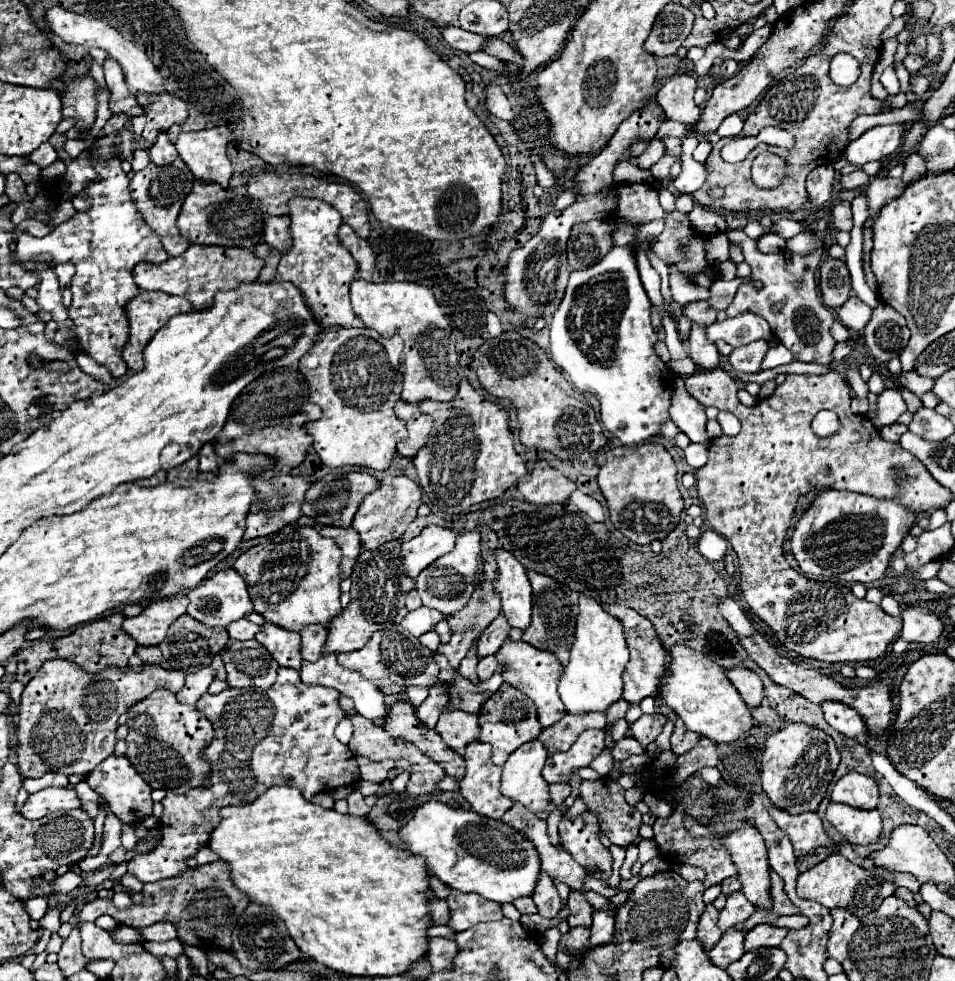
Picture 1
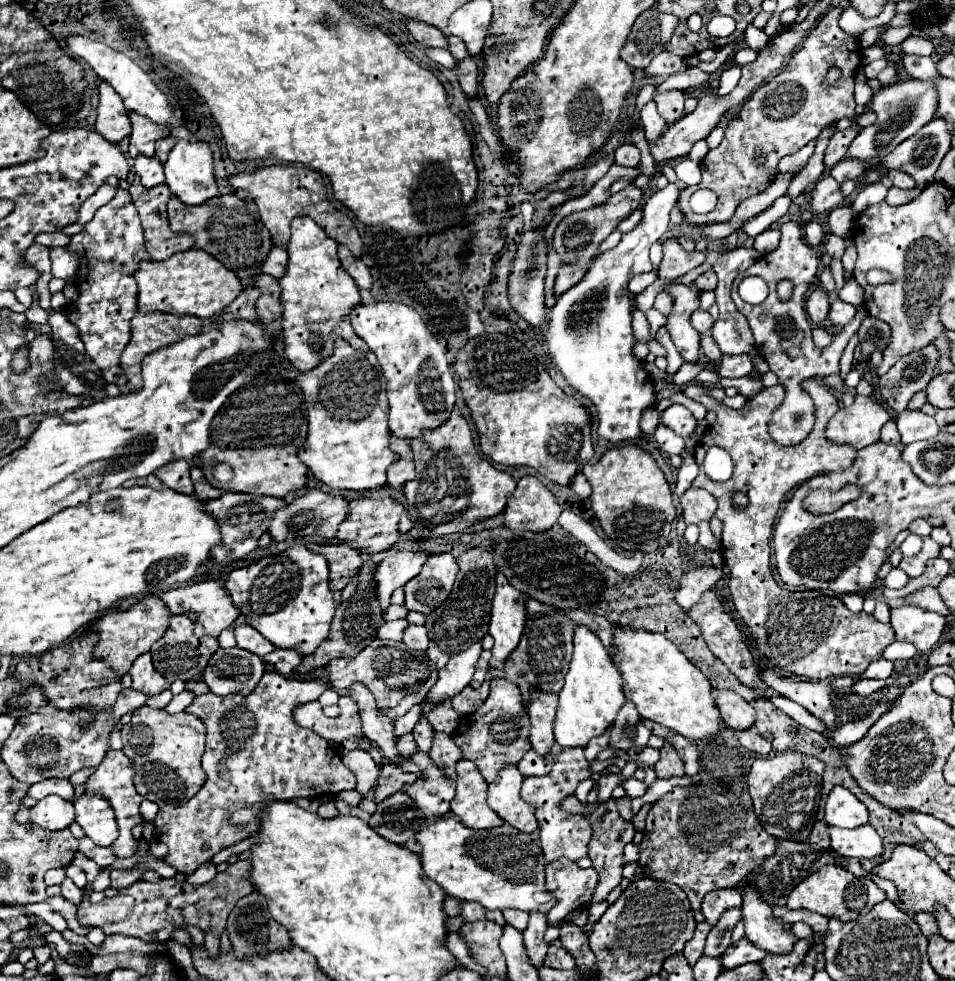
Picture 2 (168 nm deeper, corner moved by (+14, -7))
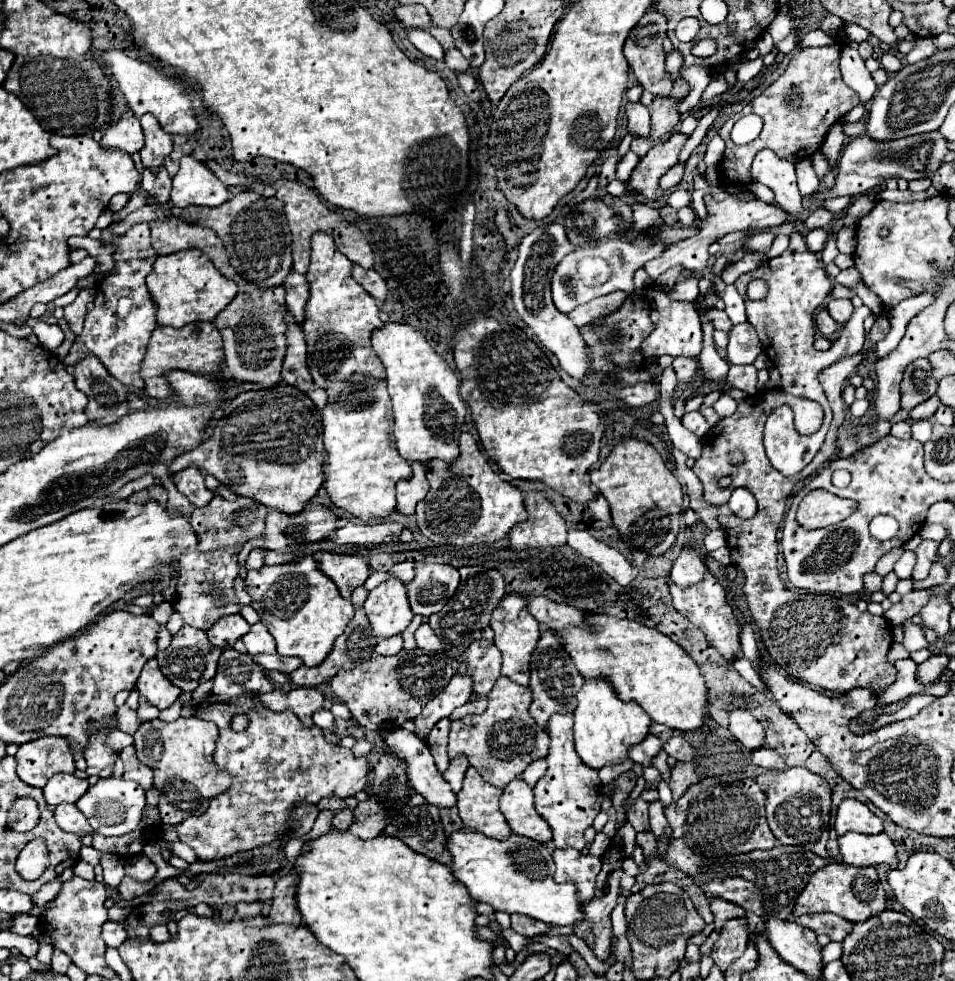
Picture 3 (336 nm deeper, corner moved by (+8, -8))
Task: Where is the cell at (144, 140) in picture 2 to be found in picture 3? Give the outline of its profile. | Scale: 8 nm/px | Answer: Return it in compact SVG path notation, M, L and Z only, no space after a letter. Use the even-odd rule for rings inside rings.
M142 115L140 123L142 123L142 129L144 129L144 137L146 137L146 145L140 151L142 163L148 169L156 169L170 155L170 151L172 151L172 137L170 137L170 133L166 133L158 125L158 121L152 115Z

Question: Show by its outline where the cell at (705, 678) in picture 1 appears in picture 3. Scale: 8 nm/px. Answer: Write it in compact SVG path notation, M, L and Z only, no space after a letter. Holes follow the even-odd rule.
M590 615L588 623L594 625L594 635L580 627L568 627L558 633L582 677L606 677L620 699L636 701L654 723L678 731L694 731L704 725L708 715L706 681L698 665L678 643L630 619Z

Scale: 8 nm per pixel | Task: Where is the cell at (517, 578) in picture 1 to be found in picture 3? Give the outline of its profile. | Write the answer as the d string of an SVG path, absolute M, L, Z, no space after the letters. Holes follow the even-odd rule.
M508 593L500 601L500 605L494 609L492 619L490 619L490 627L496 633L494 645L502 653L502 675L510 677L512 681L516 681L520 685L528 685L530 657L532 657L532 651L534 651L536 641L540 637L540 627L538 627L538 621L534 621L534 617L530 617L530 611L526 609L526 599L518 593Z

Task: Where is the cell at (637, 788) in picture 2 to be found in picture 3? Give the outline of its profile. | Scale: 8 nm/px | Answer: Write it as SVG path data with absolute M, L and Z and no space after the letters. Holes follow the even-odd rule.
M656 799L656 801L650 801L650 829L656 837L660 837L662 833L670 833L670 827L668 827L668 821L664 817L664 811L662 811L662 803Z

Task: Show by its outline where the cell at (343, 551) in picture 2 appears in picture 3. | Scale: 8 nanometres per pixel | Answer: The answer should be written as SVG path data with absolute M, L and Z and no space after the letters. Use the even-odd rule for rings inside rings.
M318 551L314 559L318 561L320 569L336 583L344 599L350 599L350 593L358 585L364 585L364 581L370 575L370 567L360 555L344 555L344 553L340 555L340 553Z

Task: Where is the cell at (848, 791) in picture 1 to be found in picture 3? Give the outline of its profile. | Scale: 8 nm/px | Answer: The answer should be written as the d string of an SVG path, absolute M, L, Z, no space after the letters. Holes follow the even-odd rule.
M846 799L836 811L836 833L842 835L848 831L874 835L882 831L882 821L868 809L866 803L858 799Z

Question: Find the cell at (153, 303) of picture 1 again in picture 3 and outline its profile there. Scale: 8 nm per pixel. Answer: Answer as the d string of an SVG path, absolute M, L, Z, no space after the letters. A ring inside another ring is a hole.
M190 323L180 329L158 325L150 337L150 343L148 343L142 367L140 367L140 375L144 379L144 391L150 397L166 399L172 395L168 381L162 377L162 373L166 369L184 369L184 371L192 371L192 373L216 375L222 369L220 367L222 361L224 361L222 337L220 337L218 329L214 327L214 323Z

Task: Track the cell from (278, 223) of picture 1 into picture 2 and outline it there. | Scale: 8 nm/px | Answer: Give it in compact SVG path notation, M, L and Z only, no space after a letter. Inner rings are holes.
M274 246L272 252L268 254L268 260L264 262L262 272L278 280L278 278L282 278L286 274L286 268L288 268L288 254L286 254L286 250Z

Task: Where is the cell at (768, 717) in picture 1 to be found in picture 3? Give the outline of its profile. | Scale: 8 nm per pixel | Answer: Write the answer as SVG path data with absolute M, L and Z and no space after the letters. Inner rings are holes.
M760 747L752 751L752 761L764 769L784 769L786 763L782 761L782 757L778 753L774 753L768 747Z

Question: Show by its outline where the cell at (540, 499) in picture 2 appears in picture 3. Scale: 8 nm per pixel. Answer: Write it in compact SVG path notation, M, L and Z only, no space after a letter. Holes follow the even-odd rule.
M542 491L530 493L526 497L526 511L528 519L508 533L510 545L514 549L542 549L566 543L566 521Z

